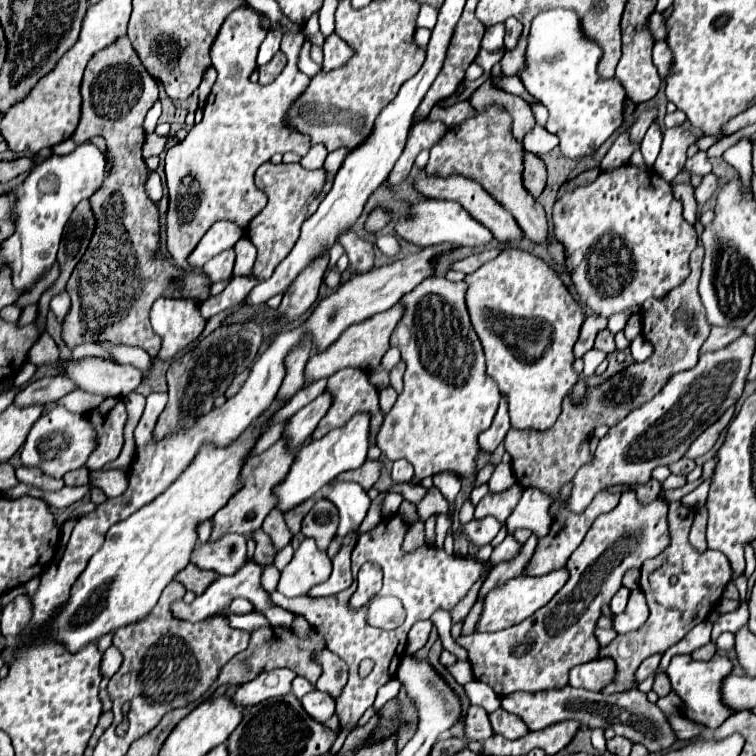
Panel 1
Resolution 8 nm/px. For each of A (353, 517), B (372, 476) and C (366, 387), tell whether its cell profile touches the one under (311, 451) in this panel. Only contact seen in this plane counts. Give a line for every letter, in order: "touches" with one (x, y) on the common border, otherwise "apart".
A: touches (324, 485)
B: touches (350, 469)
C: touches (348, 421)

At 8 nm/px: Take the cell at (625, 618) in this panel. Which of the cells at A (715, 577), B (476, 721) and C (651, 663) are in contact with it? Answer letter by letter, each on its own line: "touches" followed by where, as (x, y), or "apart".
A: touches (646, 618)
B: apart
C: apart

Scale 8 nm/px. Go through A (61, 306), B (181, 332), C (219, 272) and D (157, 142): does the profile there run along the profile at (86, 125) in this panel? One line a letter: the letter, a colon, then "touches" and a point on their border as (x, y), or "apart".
A: touches (69, 305)
B: touches (149, 316)
C: touches (206, 275)
D: touches (142, 147)

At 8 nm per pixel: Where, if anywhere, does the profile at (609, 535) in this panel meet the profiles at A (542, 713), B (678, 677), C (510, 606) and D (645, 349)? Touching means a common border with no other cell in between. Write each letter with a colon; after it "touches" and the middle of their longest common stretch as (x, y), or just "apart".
A: touches (533, 691)
B: apart
C: touches (533, 611)
D: apart

